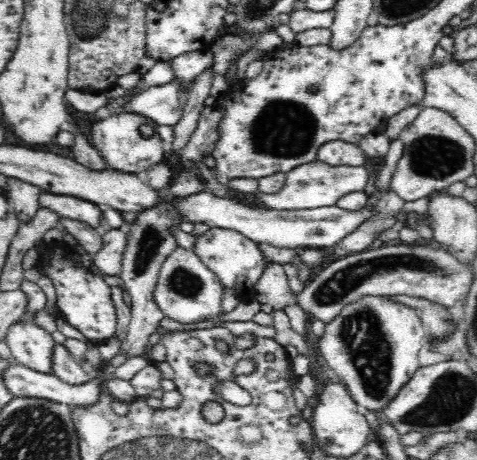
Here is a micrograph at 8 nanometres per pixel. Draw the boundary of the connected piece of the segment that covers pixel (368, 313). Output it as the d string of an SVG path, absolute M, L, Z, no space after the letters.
M364 296L362 300L348 304L327 323L325 337L315 340L326 363L346 383L354 400L375 413L388 408L421 368L418 352L425 348L428 337L428 329L414 308L395 302L388 304L388 301L385 296Z

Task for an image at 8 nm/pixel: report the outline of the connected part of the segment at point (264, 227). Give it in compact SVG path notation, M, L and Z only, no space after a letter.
M207 190L200 194L192 194L188 198L178 198L172 203L176 203L176 210L187 218L185 222L204 223L210 227L235 230L256 243L267 242L278 248L291 249L306 247L326 249L327 246L335 246L348 232L352 232L354 228L372 218L372 212L368 213L364 208L358 212L348 212L338 208L337 205L300 210L252 208L227 198L218 198Z

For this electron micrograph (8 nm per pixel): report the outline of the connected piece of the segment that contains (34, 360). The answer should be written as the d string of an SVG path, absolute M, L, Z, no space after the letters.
M16 322L8 328L5 342L11 349L12 358L20 365L37 372L55 375L54 346L51 335L32 322Z

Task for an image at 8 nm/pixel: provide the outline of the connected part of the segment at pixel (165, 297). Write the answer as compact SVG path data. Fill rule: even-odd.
M178 246L162 264L154 299L160 305L164 316L182 324L196 324L196 322L218 319L218 316L225 312L222 307L224 290L220 277L202 262L198 253Z

